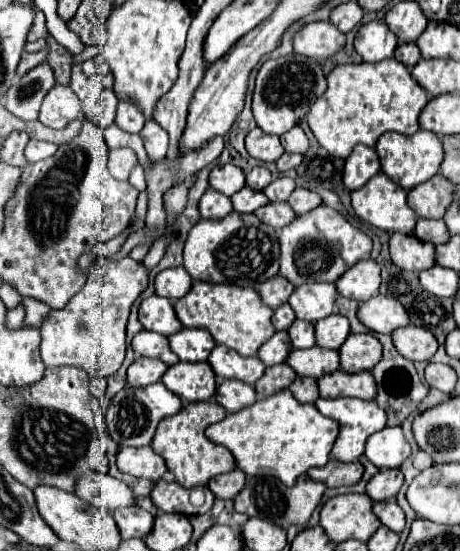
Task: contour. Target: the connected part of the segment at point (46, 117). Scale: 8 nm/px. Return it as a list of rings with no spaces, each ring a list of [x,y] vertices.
[[[55,84],[43,100],[39,120],[49,128],[65,128],[81,114],[81,100],[63,84]]]

